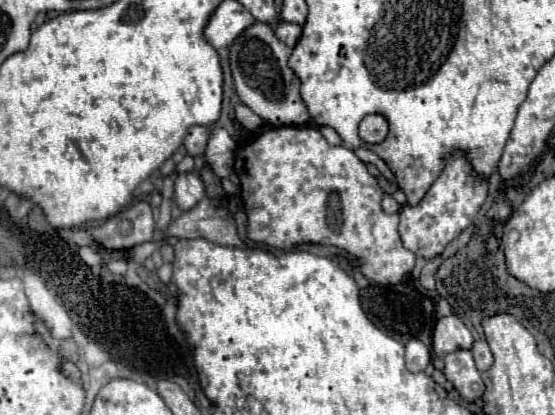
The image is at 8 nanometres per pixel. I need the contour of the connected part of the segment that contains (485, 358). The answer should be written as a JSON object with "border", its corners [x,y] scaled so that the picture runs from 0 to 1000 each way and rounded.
{"border":[[[859,819],[859,824],[852,829],[849,848],[852,848],[856,882],[859,882],[863,896],[874,896],[874,892],[888,877],[888,858],[885,858],[885,843],[881,843],[881,834],[877,834],[874,819]]]}

